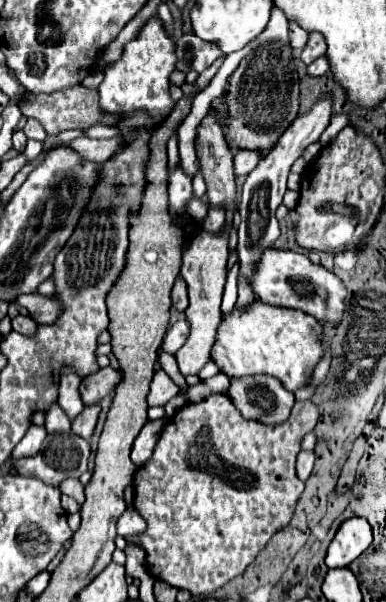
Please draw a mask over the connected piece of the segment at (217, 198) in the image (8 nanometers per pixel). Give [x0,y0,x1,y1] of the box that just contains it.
[196,113,238,209]

